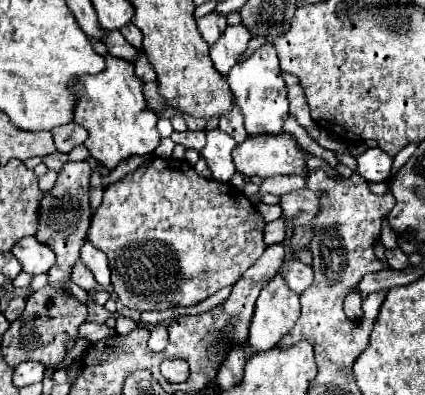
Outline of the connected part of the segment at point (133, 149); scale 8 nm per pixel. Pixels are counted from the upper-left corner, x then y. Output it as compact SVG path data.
M104 57L106 69L98 75L82 75L72 81L70 87L82 87L84 93L78 97L74 107L74 121L84 125L88 131L88 139L84 145L88 147L90 155L98 159L108 169L114 169L122 159L130 155L150 155L158 143L160 135L156 131L158 117L146 107L142 95L142 79L136 77L134 65L126 59L118 57Z

